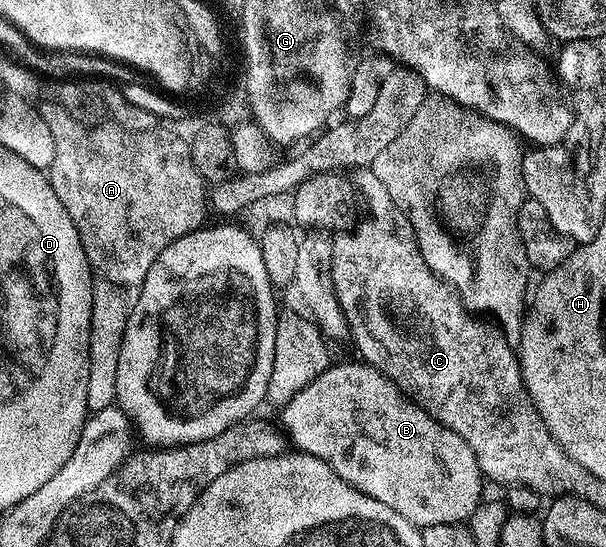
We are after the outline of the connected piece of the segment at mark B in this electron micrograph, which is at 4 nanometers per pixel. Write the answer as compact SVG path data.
M363 360L355 361L329 365L279 411L279 425L286 431L287 441L291 445L293 442L299 453L330 464L346 484L386 504L386 508L394 508L394 512L412 526L467 523L485 497L486 487L484 473L478 468L474 452L470 452L460 436L438 424L421 406L404 395L381 370Z

